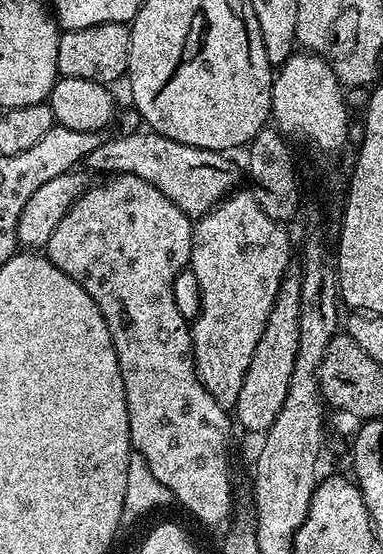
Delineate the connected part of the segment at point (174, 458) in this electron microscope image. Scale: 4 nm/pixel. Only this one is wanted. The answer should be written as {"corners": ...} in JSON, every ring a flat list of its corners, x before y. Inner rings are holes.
{"corners":[[115,175,102,181,99,187,87,186,72,209,68,209,64,221,56,225,56,233,52,233,44,254,56,269,68,273,96,301,106,318,124,381,131,448,144,457,152,477,170,491,175,504,187,507,200,522,218,527,229,517,230,502,234,499,234,487,230,484,232,419,227,408,221,407,198,380,192,327,180,309,176,309,176,297,172,297,176,277,187,270,193,236,190,216,160,193,156,185,135,175]]}

